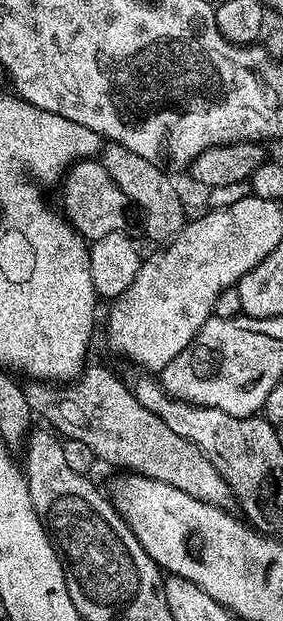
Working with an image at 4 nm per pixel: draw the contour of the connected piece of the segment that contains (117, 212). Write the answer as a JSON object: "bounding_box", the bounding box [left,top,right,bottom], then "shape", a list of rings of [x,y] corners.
{"bounding_box":[62,159,129,242],"shape":[[[80,159],[66,170],[62,178],[63,209],[62,216],[67,224],[80,233],[88,242],[101,239],[110,233],[124,232],[127,225],[129,202],[126,195],[109,179],[109,173],[98,159]]]}

